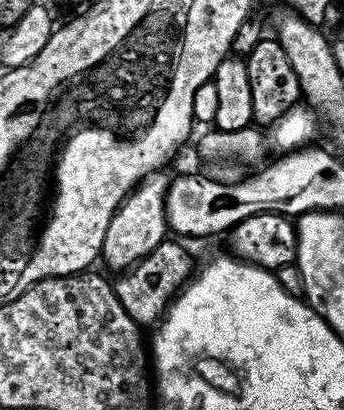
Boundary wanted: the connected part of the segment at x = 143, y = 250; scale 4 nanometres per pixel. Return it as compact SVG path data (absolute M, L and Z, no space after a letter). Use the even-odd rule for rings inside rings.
M158 171L147 177L125 202L117 208L117 214L107 227L107 235L103 239L100 260L106 261L117 271L128 271L137 262L142 261L147 254L167 237L167 218L165 215L165 195L169 192L170 178L164 177L164 172Z

